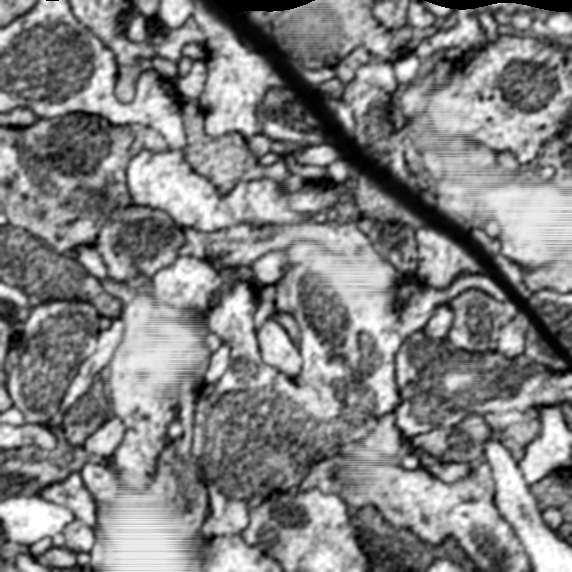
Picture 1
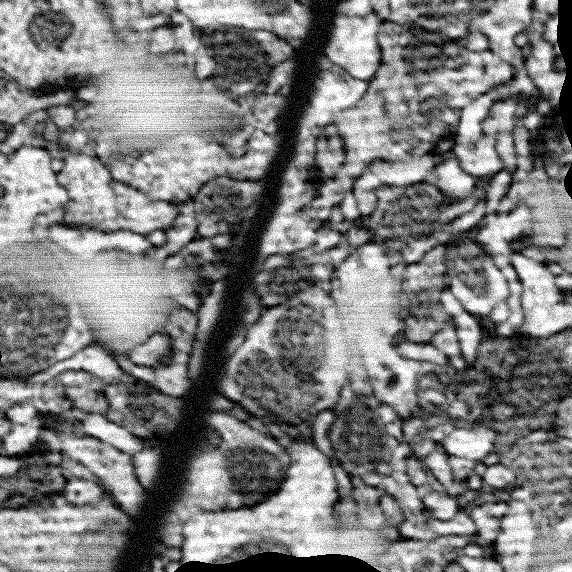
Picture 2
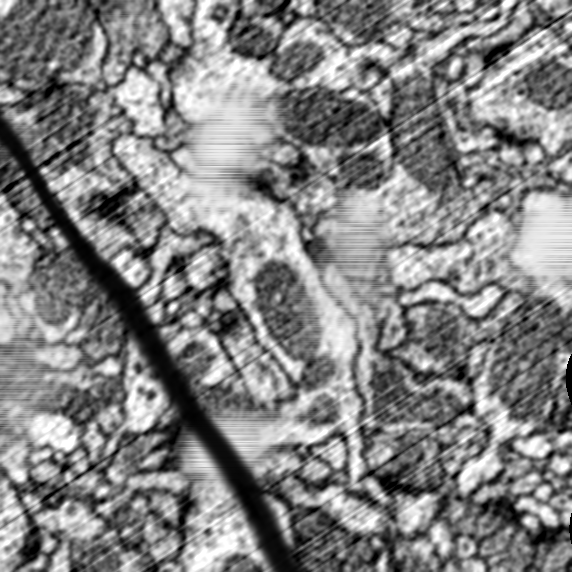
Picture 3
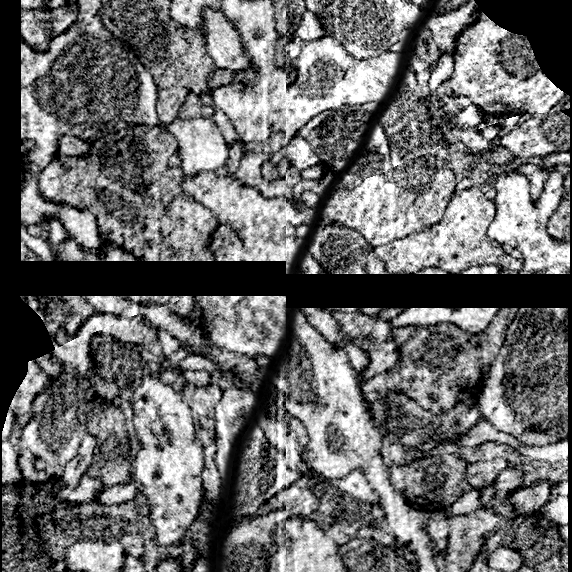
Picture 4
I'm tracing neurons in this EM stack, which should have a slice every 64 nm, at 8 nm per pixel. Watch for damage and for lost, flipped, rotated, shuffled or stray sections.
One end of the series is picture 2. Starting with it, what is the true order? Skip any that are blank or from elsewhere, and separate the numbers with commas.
2, 4, 3, 1

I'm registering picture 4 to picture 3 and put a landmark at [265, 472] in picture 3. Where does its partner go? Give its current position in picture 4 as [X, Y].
[294, 506]

